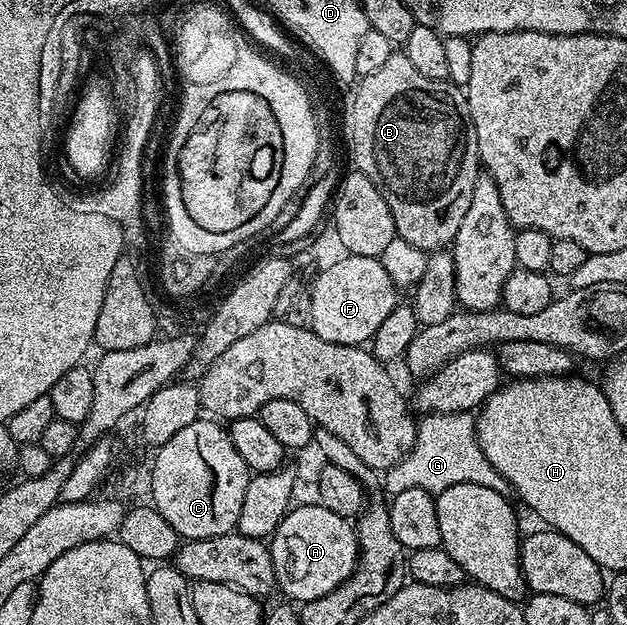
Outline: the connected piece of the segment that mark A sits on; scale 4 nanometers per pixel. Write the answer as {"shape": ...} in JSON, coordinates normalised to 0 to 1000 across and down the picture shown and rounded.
{"shape":[[[498,806],[498,810],[466,808],[448,832],[448,838],[429,862],[429,878],[439,915],[439,936],[443,949],[453,950],[453,958],[470,966],[498,963],[537,941],[566,912],[573,898],[573,856],[568,843],[537,819],[525,819],[525,813]]]}

